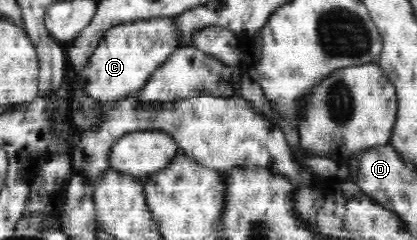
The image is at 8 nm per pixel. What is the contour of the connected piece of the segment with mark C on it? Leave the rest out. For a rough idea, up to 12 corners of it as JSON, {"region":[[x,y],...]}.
{"region":[[173,16],[121,22],[81,70],[105,105],[138,93],[178,46]]}

